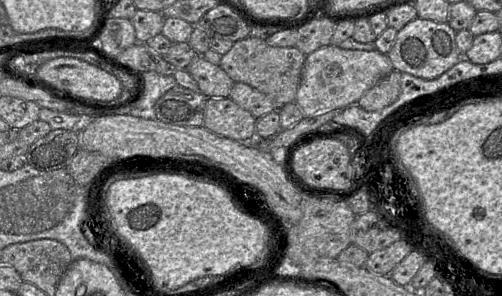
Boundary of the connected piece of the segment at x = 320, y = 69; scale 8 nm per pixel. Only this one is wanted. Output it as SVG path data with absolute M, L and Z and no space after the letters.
M331 44L323 46L306 55L295 103L304 117L328 109L344 109L351 104L358 104L366 91L393 70L387 55L377 50L347 50Z

